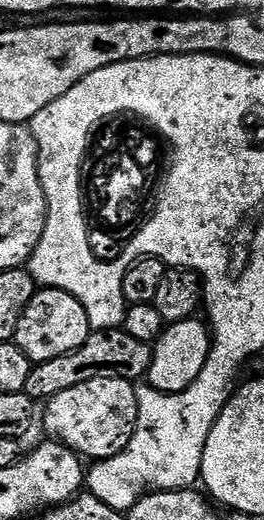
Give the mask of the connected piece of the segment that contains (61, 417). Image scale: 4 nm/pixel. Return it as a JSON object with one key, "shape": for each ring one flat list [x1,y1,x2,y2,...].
{"shape":[[94,377,52,397,44,409,47,435,93,461,112,458,128,446,139,414,136,386,123,377]]}

